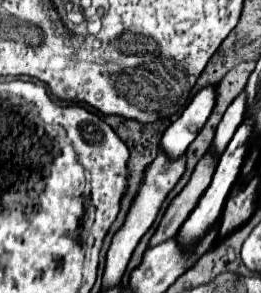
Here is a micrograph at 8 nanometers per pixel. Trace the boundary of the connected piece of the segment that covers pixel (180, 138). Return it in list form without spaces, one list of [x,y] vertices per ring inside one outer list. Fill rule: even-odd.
[[[203,88],[183,110],[183,114],[163,132],[159,150],[167,150],[171,158],[177,158],[179,154],[185,154],[187,146],[195,140],[203,124],[207,122],[211,110],[215,104],[215,88]]]

